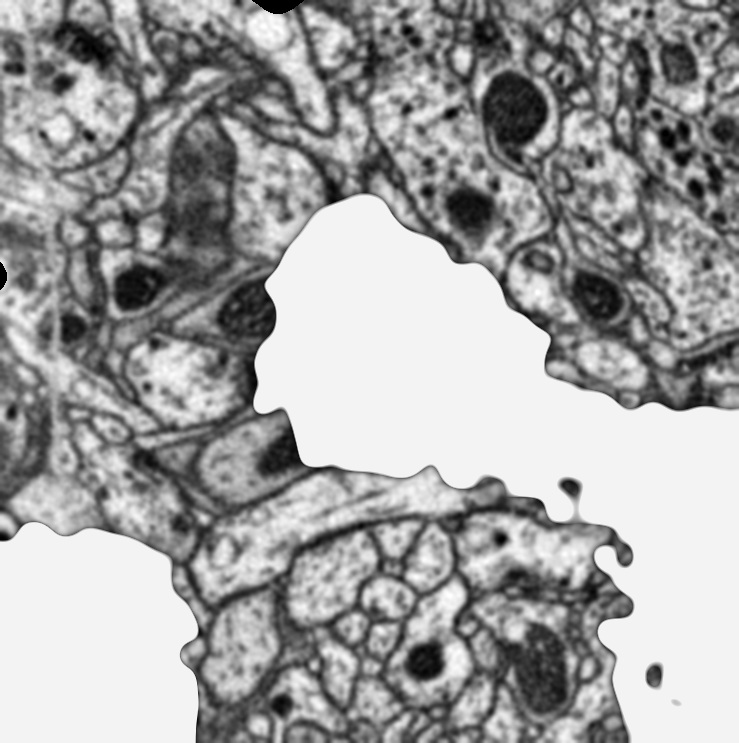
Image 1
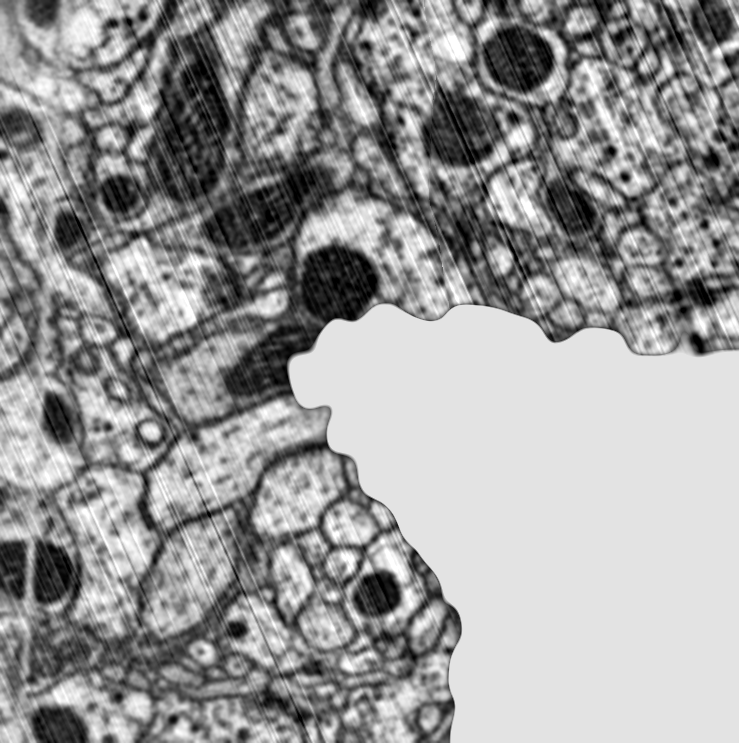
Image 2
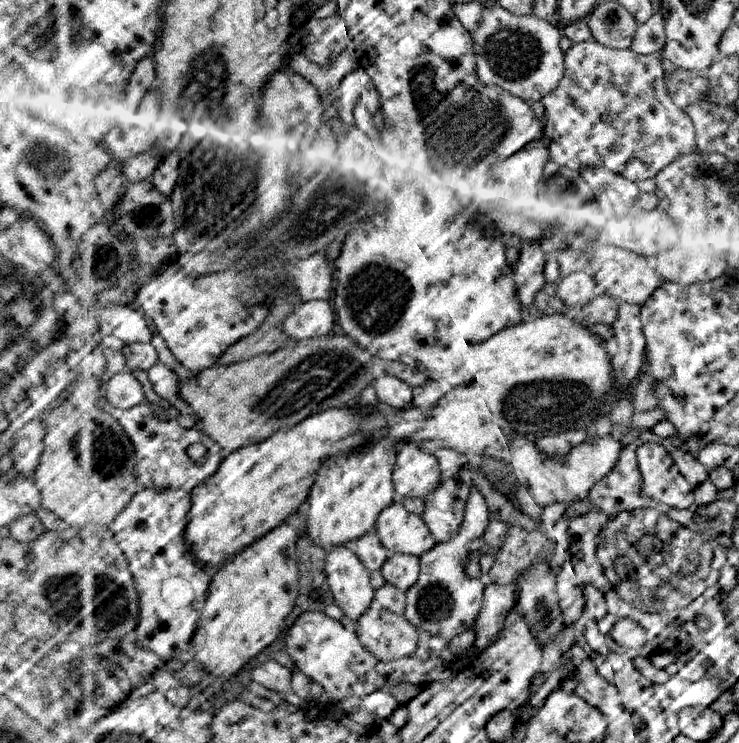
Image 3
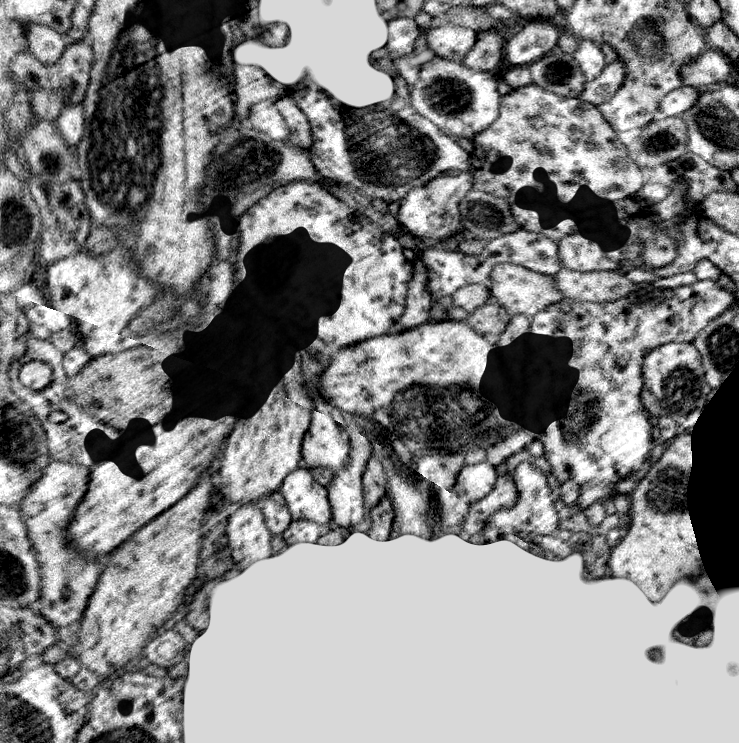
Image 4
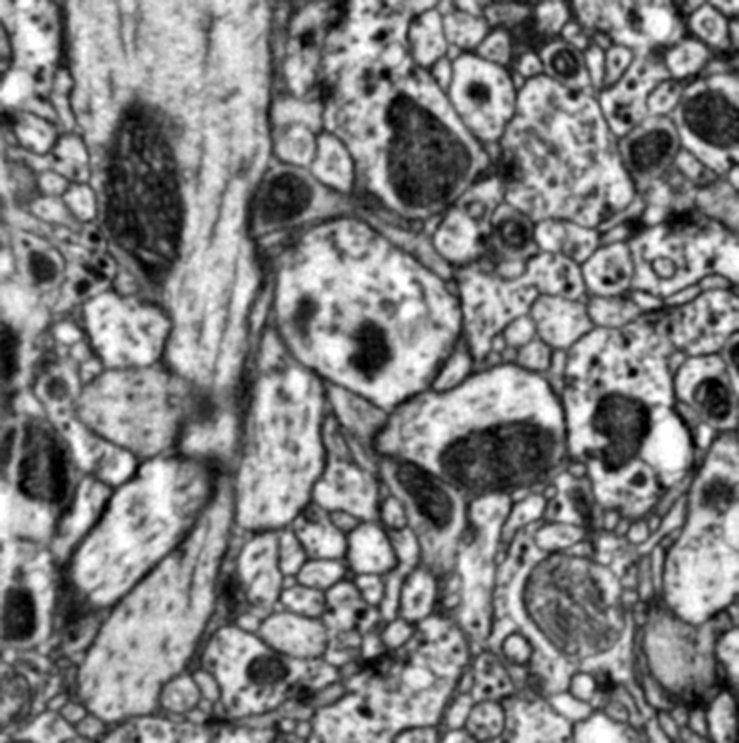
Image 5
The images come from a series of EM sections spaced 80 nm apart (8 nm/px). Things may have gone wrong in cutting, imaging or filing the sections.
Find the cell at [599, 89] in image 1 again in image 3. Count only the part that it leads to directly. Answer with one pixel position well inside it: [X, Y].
[612, 25]

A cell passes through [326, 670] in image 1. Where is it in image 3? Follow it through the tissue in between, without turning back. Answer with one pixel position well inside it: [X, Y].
[349, 581]

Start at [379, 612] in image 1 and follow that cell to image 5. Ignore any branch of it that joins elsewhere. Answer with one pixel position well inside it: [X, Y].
[323, 542]

